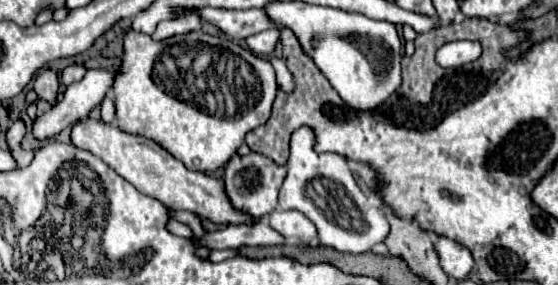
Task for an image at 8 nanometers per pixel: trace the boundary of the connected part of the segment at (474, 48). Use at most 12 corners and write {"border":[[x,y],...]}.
{"border":[[451,42],[437,50],[437,64],[459,68],[481,56],[479,42]]}

